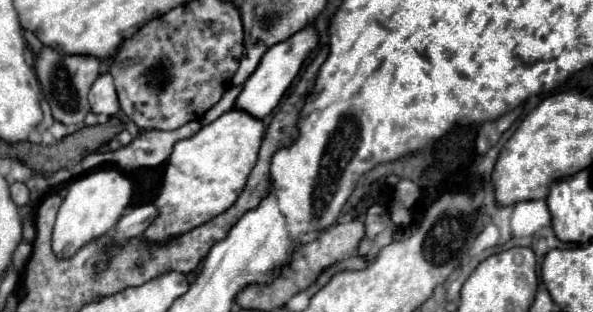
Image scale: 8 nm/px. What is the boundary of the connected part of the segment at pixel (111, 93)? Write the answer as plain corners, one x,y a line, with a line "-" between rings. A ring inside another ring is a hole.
109,73
99,75
99,79
93,83
91,93
89,93
89,105
95,115
113,117
119,111
119,101
117,101
113,77

